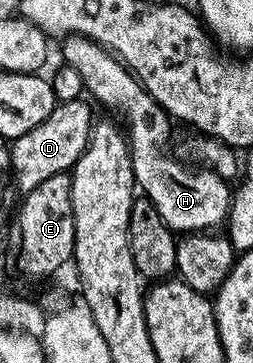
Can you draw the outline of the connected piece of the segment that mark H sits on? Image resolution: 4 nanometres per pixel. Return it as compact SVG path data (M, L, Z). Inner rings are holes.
M85 36L63 37L62 44L64 44L63 63L78 70L78 75L82 77L84 83L85 93L97 105L99 105L98 103L105 104L110 111L117 112L117 114L112 114L119 117L126 129L128 149L132 152L132 169L136 175L139 191L147 196L150 202L154 202L154 210L158 210L158 214L162 214L162 222L166 222L166 226L170 226L172 231L177 234L204 234L209 230L219 229L216 227L219 224L221 227L227 221L228 208L232 204L233 189L230 187L229 181L223 180L210 168L203 166L187 168L178 157L168 153L168 143L172 140L173 121L164 108L154 102L152 95L140 85L140 81L136 79L133 72L128 71L117 56L107 52L101 44L87 40Z

